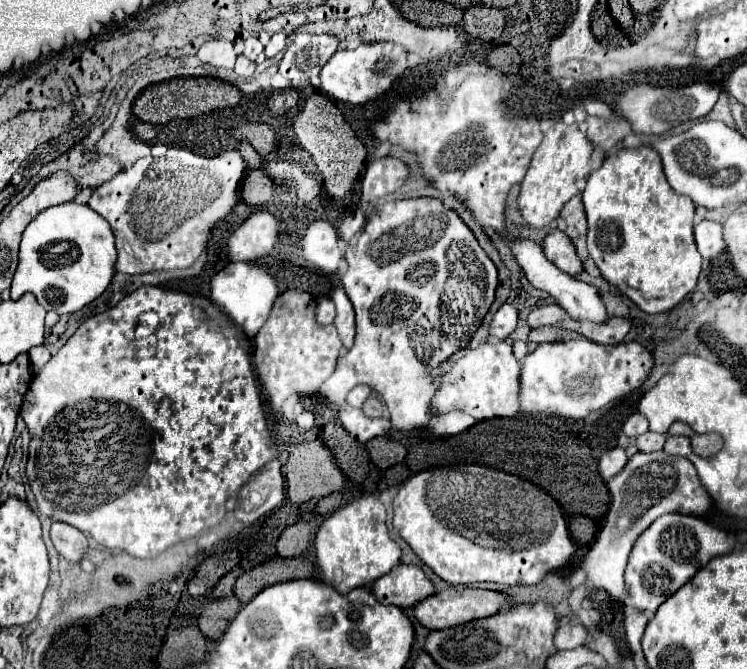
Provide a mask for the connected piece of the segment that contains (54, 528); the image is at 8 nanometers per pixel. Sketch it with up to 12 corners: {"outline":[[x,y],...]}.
{"outline":[[67,523],[51,525],[57,553],[73,565],[87,553],[87,537]]}

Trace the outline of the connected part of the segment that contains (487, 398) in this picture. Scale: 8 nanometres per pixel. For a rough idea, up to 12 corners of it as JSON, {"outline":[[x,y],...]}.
{"outline":[[483,343],[439,377],[431,415],[519,413],[519,361]]}

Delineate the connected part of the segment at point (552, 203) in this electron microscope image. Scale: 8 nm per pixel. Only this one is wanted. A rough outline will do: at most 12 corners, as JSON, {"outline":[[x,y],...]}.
{"outline":[[557,121],[517,197],[529,227],[549,229],[581,193],[593,147]]}

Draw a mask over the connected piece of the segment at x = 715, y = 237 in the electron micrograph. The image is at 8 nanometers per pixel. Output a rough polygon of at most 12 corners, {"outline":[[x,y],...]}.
{"outline":[[695,225],[701,257],[715,259],[725,249],[721,225]]}

